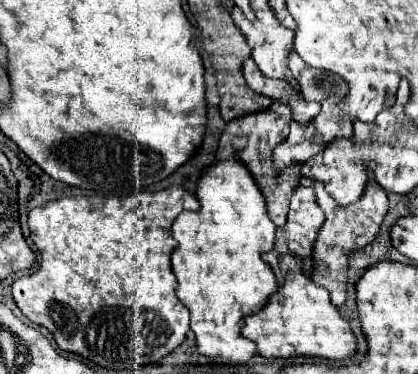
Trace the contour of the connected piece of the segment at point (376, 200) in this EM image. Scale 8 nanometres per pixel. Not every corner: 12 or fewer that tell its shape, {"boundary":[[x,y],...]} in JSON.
{"boundary":[[370,175],[364,197],[340,207],[314,181],[326,221],[310,279],[346,303],[348,255],[370,245],[388,197]]}

